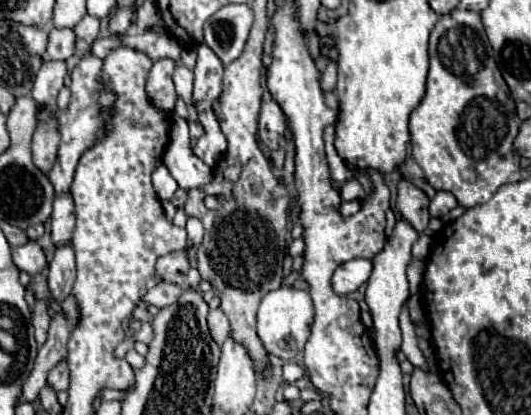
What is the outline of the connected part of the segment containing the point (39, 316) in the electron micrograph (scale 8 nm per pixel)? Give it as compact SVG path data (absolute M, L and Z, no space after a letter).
M37 300L35 310L33 310L33 326L35 326L35 338L37 338L39 346L45 342L47 328L49 328L49 322L51 322L47 310L49 310L47 300Z

